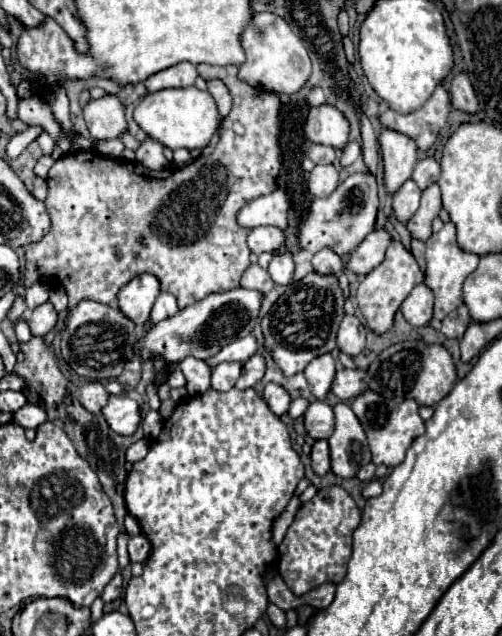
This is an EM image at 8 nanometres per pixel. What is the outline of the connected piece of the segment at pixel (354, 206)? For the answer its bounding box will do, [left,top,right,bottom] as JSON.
[299,173,377,255]

